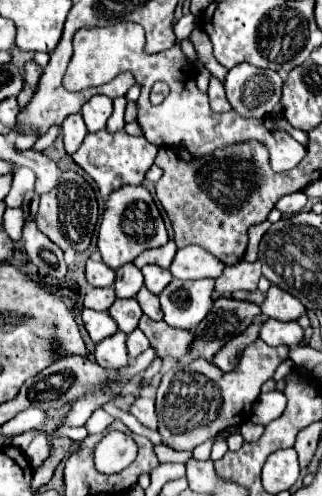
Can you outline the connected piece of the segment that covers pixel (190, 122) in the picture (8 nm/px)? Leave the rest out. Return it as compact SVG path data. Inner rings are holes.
M118 22L118 24L112 24L112 26L92 26L92 28L82 28L74 34L74 54L70 58L70 64L66 68L66 74L64 74L64 88L66 90L84 90L84 88L92 88L92 86L102 86L106 82L110 82L114 76L120 74L120 70L130 70L134 76L136 76L136 82L142 86L142 94L138 98L138 122L142 126L142 132L144 132L144 138L156 146L182 146L186 148L190 154L194 156L208 156L212 154L216 148L222 148L222 146L230 146L230 144L242 144L242 142L250 142L250 140L256 140L260 144L264 144L270 152L270 168L280 172L280 170L290 170L294 168L296 164L302 162L304 154L306 154L306 148L296 142L288 132L284 130L278 130L276 128L276 114L278 110L274 110L272 116L268 118L242 118L238 116L234 110L226 112L226 114L214 114L208 106L208 96L204 92L200 92L196 88L196 66L192 66L180 46L172 46L170 50L166 52L158 52L154 56L148 56L144 54L144 28L140 24L134 24L134 22ZM154 82L166 82L170 86L170 94L166 96L166 100L158 106L152 106L150 100L148 100L148 94L150 94L150 88L154 86Z

